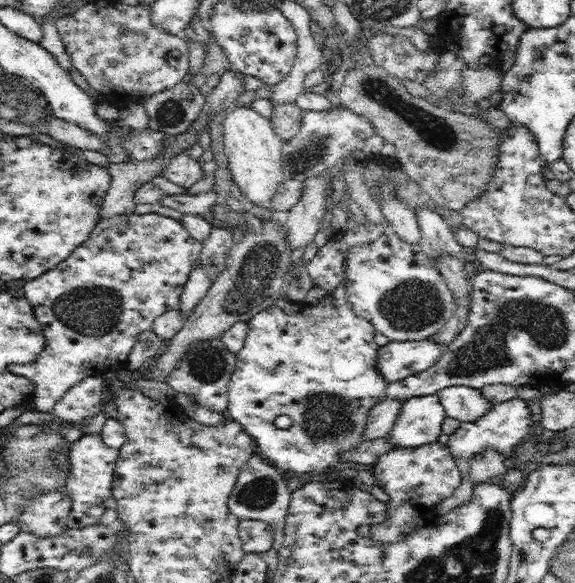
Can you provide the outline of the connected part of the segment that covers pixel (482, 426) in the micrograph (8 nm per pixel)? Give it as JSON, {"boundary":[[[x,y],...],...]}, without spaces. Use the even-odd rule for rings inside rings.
{"boundary":[[[518,396],[509,400],[490,406],[489,410],[476,420],[464,422],[461,421],[456,432],[453,432],[449,438],[449,447],[453,455],[469,459],[472,454],[480,452],[486,446],[499,448],[501,452],[508,452],[516,446],[526,434],[531,424],[532,412],[528,400]]]}

